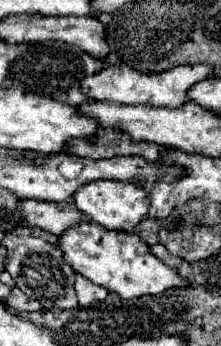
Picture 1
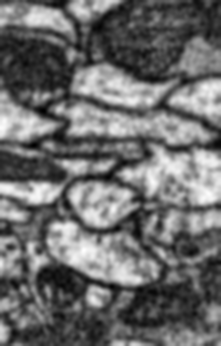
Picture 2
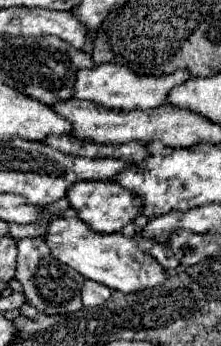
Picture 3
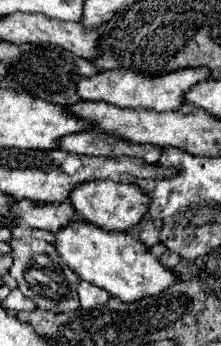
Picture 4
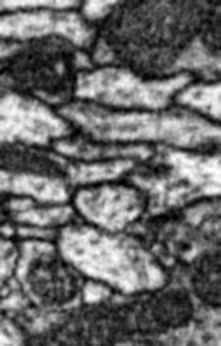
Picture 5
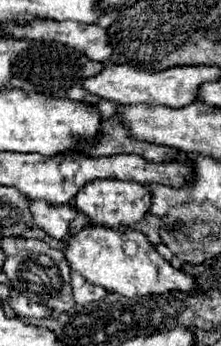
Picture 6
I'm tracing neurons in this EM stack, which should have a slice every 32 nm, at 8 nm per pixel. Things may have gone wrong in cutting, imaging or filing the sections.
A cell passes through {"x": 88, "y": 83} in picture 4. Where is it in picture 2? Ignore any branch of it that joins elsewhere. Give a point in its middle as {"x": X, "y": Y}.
{"x": 111, "y": 86}

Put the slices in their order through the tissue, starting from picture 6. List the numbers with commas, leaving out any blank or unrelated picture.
6, 1, 4, 5, 3, 2

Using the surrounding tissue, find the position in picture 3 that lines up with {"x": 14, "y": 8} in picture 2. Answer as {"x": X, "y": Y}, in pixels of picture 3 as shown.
{"x": 10, "y": 12}

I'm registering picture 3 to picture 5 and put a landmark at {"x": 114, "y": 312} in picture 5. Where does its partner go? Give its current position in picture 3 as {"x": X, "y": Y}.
{"x": 112, "y": 313}

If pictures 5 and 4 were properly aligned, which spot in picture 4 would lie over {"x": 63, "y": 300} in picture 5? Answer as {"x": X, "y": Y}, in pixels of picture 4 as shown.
{"x": 62, "y": 302}

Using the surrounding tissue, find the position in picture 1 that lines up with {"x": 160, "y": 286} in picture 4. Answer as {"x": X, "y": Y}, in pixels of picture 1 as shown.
{"x": 160, "y": 284}

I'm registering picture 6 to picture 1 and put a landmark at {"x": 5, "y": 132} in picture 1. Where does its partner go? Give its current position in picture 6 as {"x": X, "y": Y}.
{"x": 5, "y": 134}

